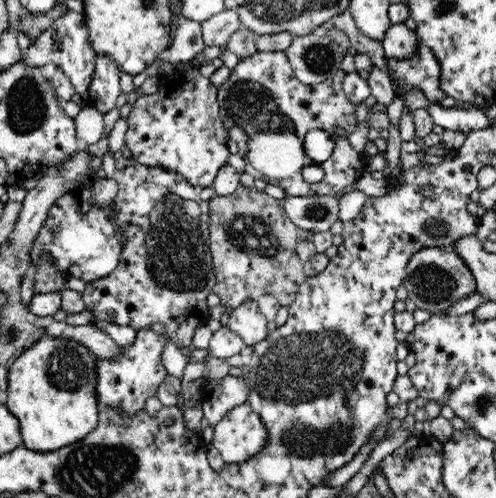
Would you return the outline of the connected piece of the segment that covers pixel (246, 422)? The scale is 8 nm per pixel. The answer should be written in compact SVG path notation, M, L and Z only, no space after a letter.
M246 402L231 408L213 426L211 443L226 464L239 464L266 448L268 429Z

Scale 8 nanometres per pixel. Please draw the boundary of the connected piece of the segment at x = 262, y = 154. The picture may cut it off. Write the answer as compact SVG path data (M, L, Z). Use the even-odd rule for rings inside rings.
M284 51L256 52L250 58L240 59L240 64L231 69L228 79L219 86L217 101L219 102L219 118L228 130L229 138L234 139L239 146L239 153L248 164L246 171L254 177L261 177L269 184L280 186L287 196L335 196L346 186L353 186L354 182L365 174L369 156L358 153L347 138L336 138L335 127L339 126L348 134L357 128L355 104L346 97L342 87L346 72L340 69L332 78L320 84L302 84L293 73L292 66ZM310 130L324 130L334 137L332 156L320 163L324 176L319 183L308 183L302 177L301 169L313 164L312 159L305 154L304 137Z

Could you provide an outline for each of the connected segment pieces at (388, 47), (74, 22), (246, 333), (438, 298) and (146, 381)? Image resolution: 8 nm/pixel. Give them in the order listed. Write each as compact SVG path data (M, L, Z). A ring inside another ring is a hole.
M393 24L386 30L384 40L381 42L386 58L396 61L409 61L418 56L421 42L416 32L406 27L406 24Z
M69 9L66 14L53 20L52 26L48 30L42 31L38 35L36 42L23 52L21 62L30 67L41 67L51 63L61 68L74 85L74 92L85 98L93 79L98 58L98 54L91 46L88 31L85 15Z
M245 300L233 308L228 315L227 327L242 337L245 345L254 346L258 341L264 341L268 336L267 318L259 311L255 300Z
M451 246L423 248L414 253L405 269L403 285L408 291L408 298L416 308L438 314L462 297L477 290L477 284L468 265L458 257Z
M146 327L137 331L130 346L120 347L113 359L95 356L97 402L117 408L125 416L134 416L144 410L146 401L151 396L158 396L159 386L167 376L166 367L162 364L164 346L166 337Z

